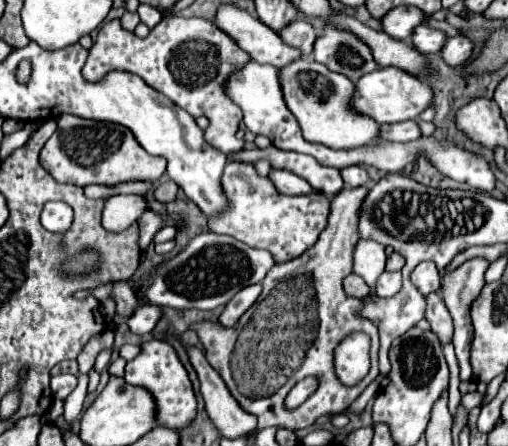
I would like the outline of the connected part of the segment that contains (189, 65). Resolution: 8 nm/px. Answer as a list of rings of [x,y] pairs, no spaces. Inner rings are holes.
[[[163,16],[147,38],[137,38],[133,32],[123,30],[119,20],[111,20],[99,30],[93,48],[89,50],[89,58],[83,66],[83,78],[87,82],[99,82],[111,70],[137,74],[145,80],[145,84],[165,94],[191,116],[205,116],[209,120],[209,134],[205,134],[205,140],[211,146],[221,152],[237,152],[245,144],[235,138],[241,122],[241,108],[227,96],[225,80],[249,60],[251,58],[239,50],[227,34],[219,32],[211,20]]]

